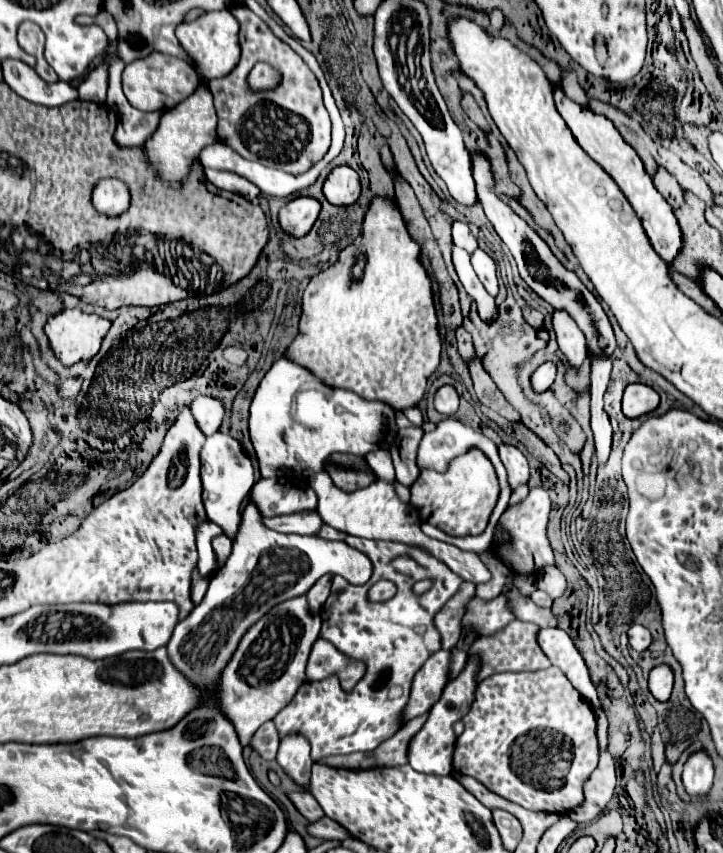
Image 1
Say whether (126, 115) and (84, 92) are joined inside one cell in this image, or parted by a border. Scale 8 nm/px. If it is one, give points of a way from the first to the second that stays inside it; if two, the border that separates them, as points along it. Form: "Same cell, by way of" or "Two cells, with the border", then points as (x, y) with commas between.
Two cells, with the border (104, 58), (109, 62), (109, 82), (108, 93), (106, 96), (106, 104)

